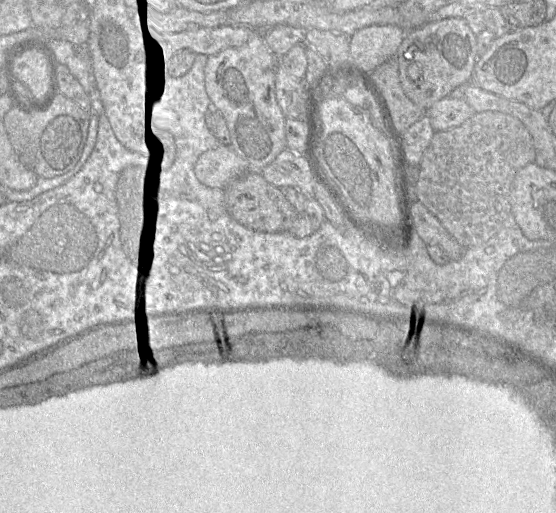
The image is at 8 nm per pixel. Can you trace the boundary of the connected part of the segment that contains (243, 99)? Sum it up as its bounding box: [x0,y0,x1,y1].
[204,30,287,172]

